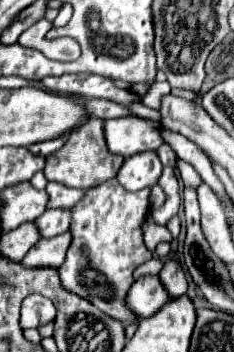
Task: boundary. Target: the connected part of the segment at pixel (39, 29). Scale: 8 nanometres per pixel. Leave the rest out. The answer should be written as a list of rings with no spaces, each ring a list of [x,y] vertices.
[[[40,20],[40,22],[36,22],[36,26],[30,26],[28,30],[24,30],[24,34],[20,34],[20,44],[22,46],[38,46],[42,40],[44,40],[44,36],[46,36],[46,32],[52,28],[52,22],[48,22],[48,20]]]

